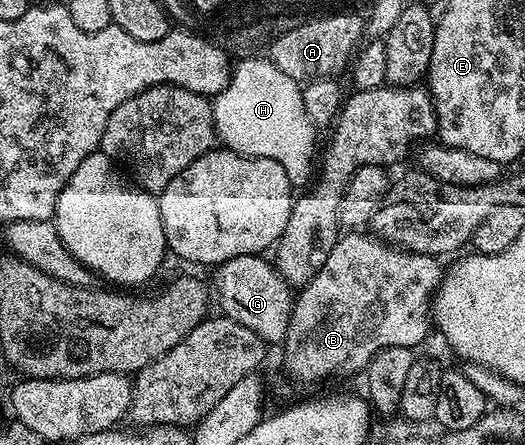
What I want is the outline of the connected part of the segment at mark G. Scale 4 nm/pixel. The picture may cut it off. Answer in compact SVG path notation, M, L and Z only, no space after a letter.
M258 254L234 256L234 260L226 260L215 267L216 290L214 286L214 302L220 305L219 313L225 318L242 324L242 328L250 328L266 344L283 343L290 328L290 316L294 303L293 287L276 271L267 257Z

